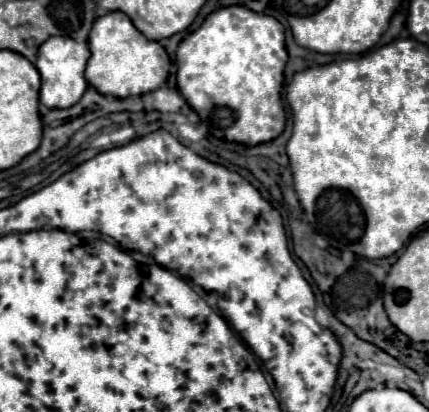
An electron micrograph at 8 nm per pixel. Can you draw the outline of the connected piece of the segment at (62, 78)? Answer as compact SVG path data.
M49 37L41 47L37 55L37 71L41 73L41 93L39 99L49 109L67 109L75 105L81 95L87 89L87 79L83 75L85 65L89 61L91 53L87 43L79 43L69 37Z

